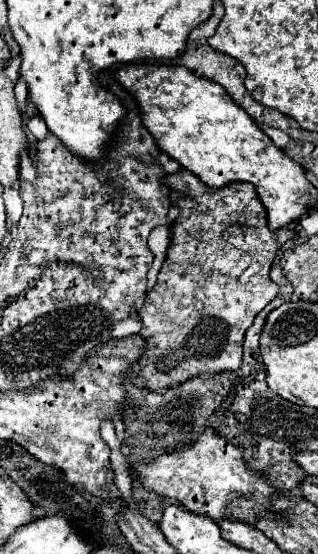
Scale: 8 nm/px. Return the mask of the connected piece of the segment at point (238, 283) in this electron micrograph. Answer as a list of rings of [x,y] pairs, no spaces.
[[[186,169],[166,175],[162,183],[170,191],[182,193],[182,197],[174,203],[180,213],[172,223],[172,241],[166,261],[158,273],[156,285],[148,291],[138,313],[142,321],[140,335],[146,341],[146,349],[138,359],[140,377],[144,379],[144,387],[152,387],[152,391],[180,385],[202,373],[214,375],[222,371],[236,371],[240,367],[246,329],[252,325],[254,317],[278,295],[278,287],[268,277],[270,265],[276,257],[276,251],[294,237],[294,231],[288,227],[276,231],[268,229],[266,209],[260,203],[252,183],[230,183],[222,189],[208,189]]]

